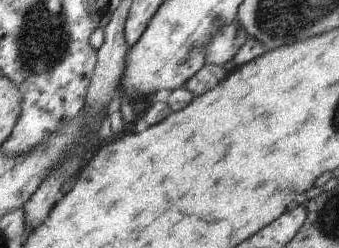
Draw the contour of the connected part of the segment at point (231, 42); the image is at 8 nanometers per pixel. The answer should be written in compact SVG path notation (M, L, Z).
M234 24L222 27L206 47L205 64L224 66L236 57L247 38L248 34L241 27L236 28Z

